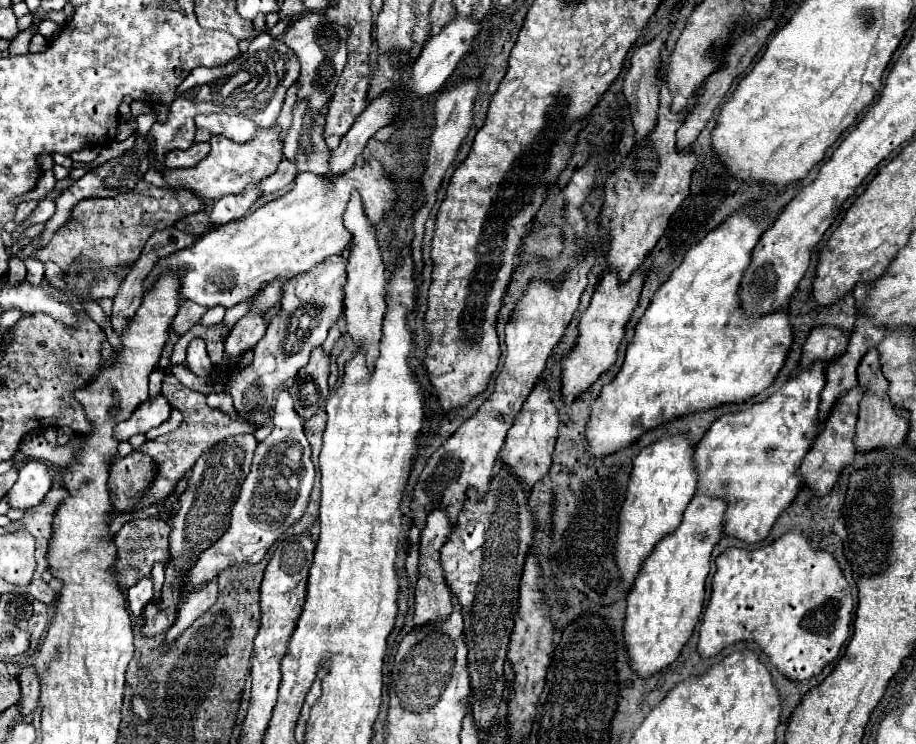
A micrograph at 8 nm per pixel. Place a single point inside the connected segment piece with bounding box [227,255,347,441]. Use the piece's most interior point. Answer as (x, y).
(313, 301)

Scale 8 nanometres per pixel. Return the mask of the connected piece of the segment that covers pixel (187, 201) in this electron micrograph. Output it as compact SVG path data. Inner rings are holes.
M141 181L133 191L111 197L111 199L85 199L83 203L77 203L71 213L71 223L65 223L59 231L55 231L53 239L49 245L43 249L37 249L31 257L39 259L41 263L53 261L57 263L63 271L69 269L71 261L77 259L79 255L87 255L95 263L103 263L105 273L103 273L103 293L93 293L95 297L111 297L119 289L121 277L115 273L109 273L109 267L125 265L125 263L135 263L137 257L141 255L147 239L165 227L171 227L175 221L197 213L205 209L203 201L197 199L195 193L187 189L159 189L155 185L149 185Z

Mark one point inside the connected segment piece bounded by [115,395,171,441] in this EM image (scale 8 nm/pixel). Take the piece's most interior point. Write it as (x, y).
(152, 413)

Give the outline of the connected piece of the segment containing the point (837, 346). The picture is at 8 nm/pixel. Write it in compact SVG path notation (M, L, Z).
M823 325L823 327L813 329L805 347L803 347L801 365L809 365L817 359L831 361L835 355L845 351L847 341L849 341L849 335L835 325Z

